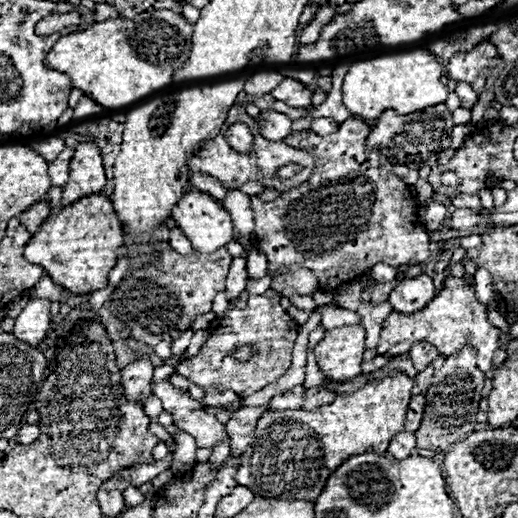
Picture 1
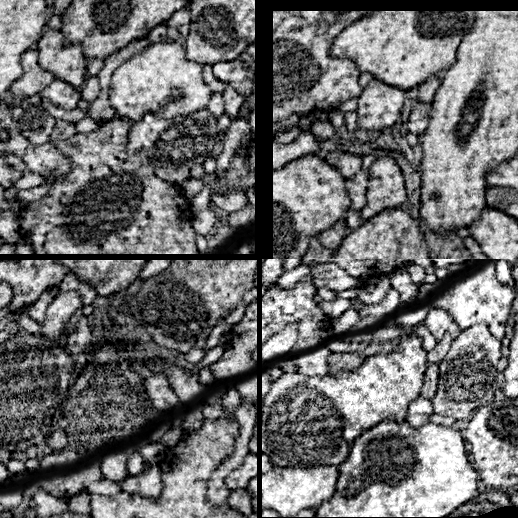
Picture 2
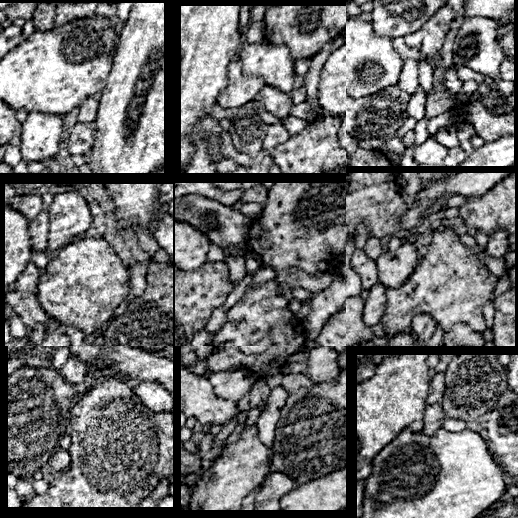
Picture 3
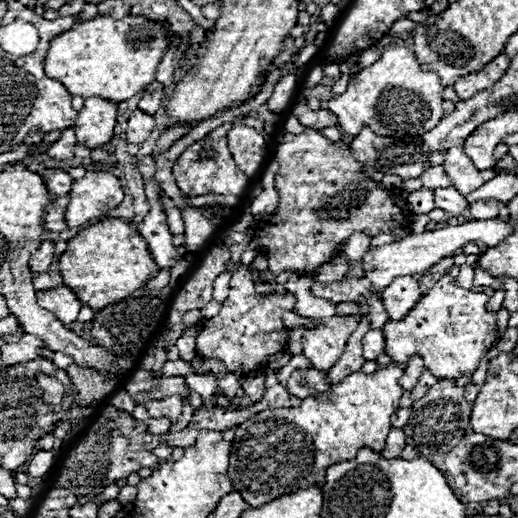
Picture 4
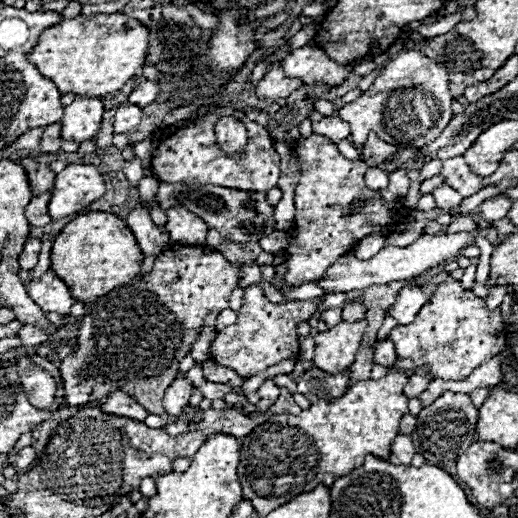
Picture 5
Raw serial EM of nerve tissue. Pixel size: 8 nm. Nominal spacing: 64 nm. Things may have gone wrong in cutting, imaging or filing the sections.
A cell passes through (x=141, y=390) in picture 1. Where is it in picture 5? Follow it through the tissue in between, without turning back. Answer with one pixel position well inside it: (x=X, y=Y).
(x=119, y=403)

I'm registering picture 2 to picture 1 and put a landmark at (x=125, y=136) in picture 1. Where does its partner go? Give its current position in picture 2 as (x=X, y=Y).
(x=426, y=152)

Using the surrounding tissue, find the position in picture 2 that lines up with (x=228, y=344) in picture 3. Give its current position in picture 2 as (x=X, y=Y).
(x=248, y=333)

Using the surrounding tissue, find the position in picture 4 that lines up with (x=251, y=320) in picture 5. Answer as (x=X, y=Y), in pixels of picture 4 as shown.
(x=238, y=312)

